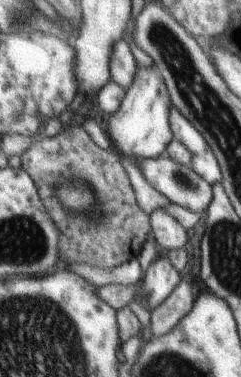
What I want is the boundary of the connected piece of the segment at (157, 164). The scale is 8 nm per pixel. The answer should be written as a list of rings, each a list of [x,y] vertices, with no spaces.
[[[163,155],[155,160],[140,160],[139,171],[171,204],[191,211],[205,211],[213,199],[213,189],[191,169]]]

